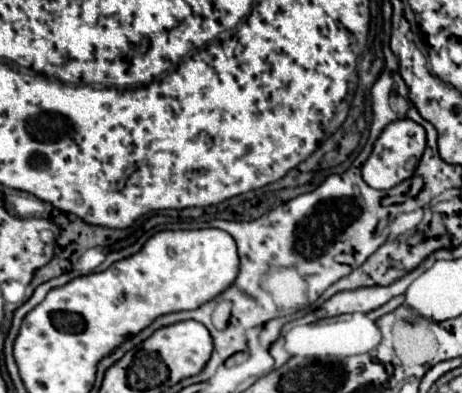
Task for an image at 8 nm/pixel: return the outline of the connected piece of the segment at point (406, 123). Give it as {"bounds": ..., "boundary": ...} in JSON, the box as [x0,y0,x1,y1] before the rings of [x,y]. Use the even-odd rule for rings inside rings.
{"bounds":[361,120,425,190],"boundary":[[[395,120],[381,132],[369,160],[363,164],[361,168],[363,180],[375,190],[389,190],[401,184],[403,180],[413,178],[415,168],[423,156],[423,150],[425,150],[425,130],[413,120]]]}

